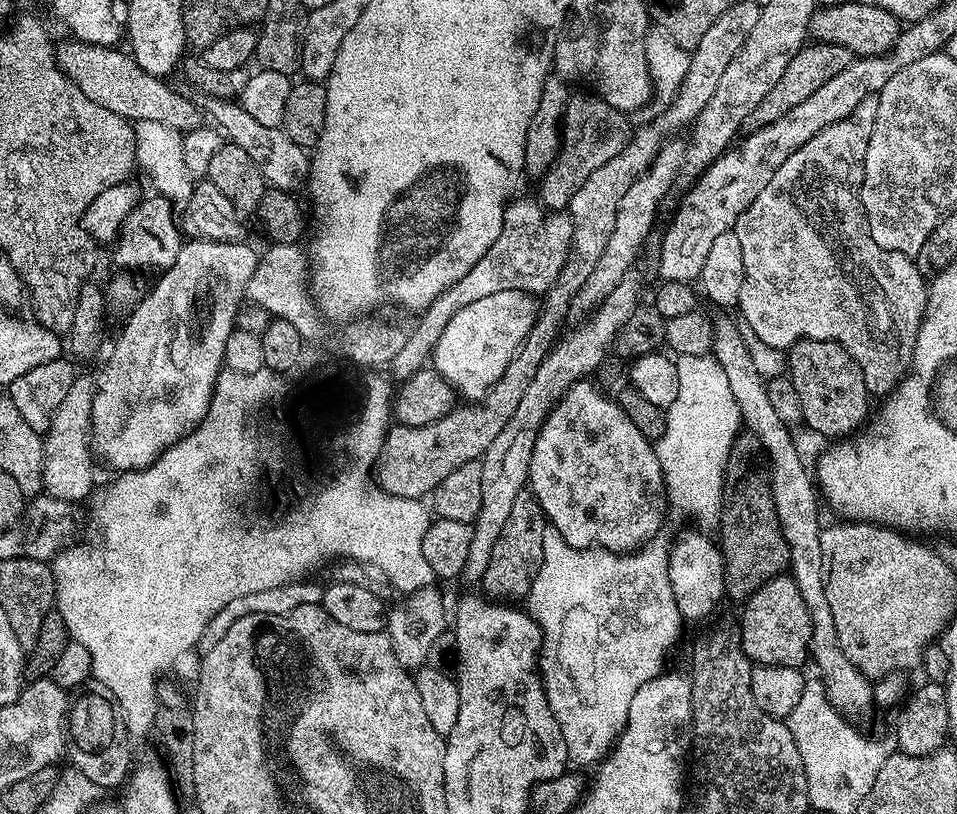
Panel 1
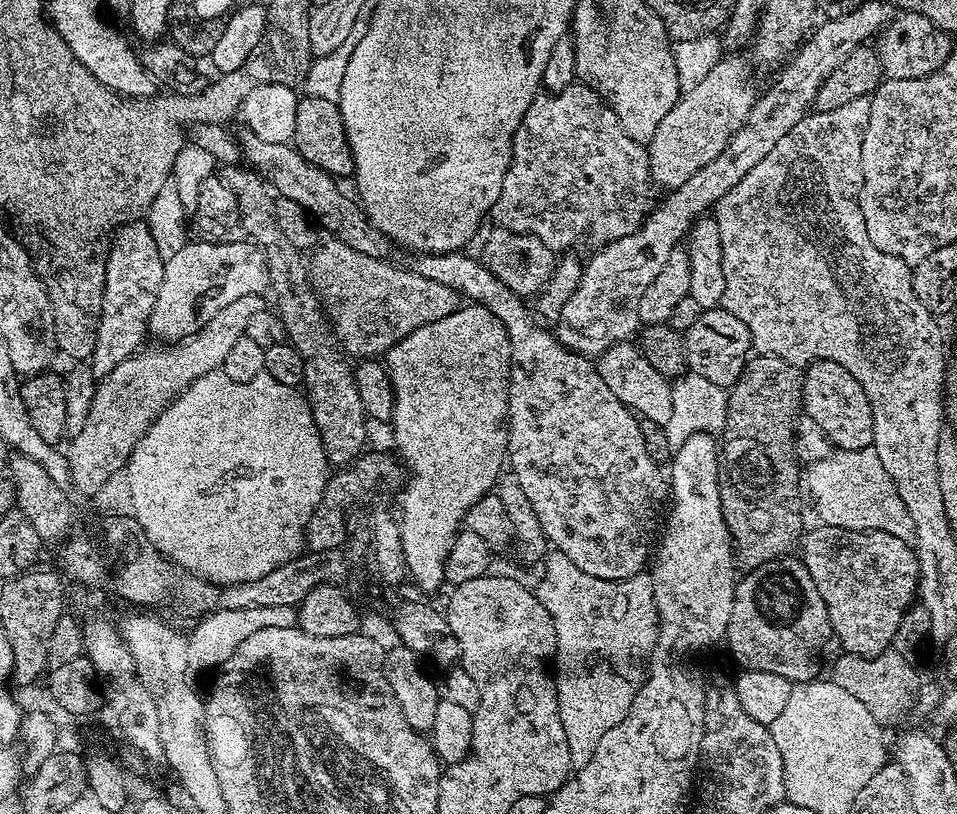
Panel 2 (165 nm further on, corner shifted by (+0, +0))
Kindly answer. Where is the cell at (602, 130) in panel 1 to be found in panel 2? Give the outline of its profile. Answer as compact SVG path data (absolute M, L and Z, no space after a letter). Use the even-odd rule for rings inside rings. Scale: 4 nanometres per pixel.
M577 82L561 92L538 94L530 102L530 106L512 139L512 161L508 167L506 178L502 182L502 194L496 199L494 217L496 216L497 221L495 223L499 227L508 228L512 233L536 236L554 253L564 254L572 250L576 239L583 232L589 232L594 239L602 240L601 242L609 242L620 239L624 235L634 234L642 227L644 220L647 219L649 212L654 207L652 191L654 191L654 185L652 172L648 169L648 153L645 145L639 144L634 138L630 138L630 134L626 134L626 130L622 128L622 122L618 122L618 114L614 114L612 107L605 104L604 99L598 93L592 88L587 88L585 84Z

